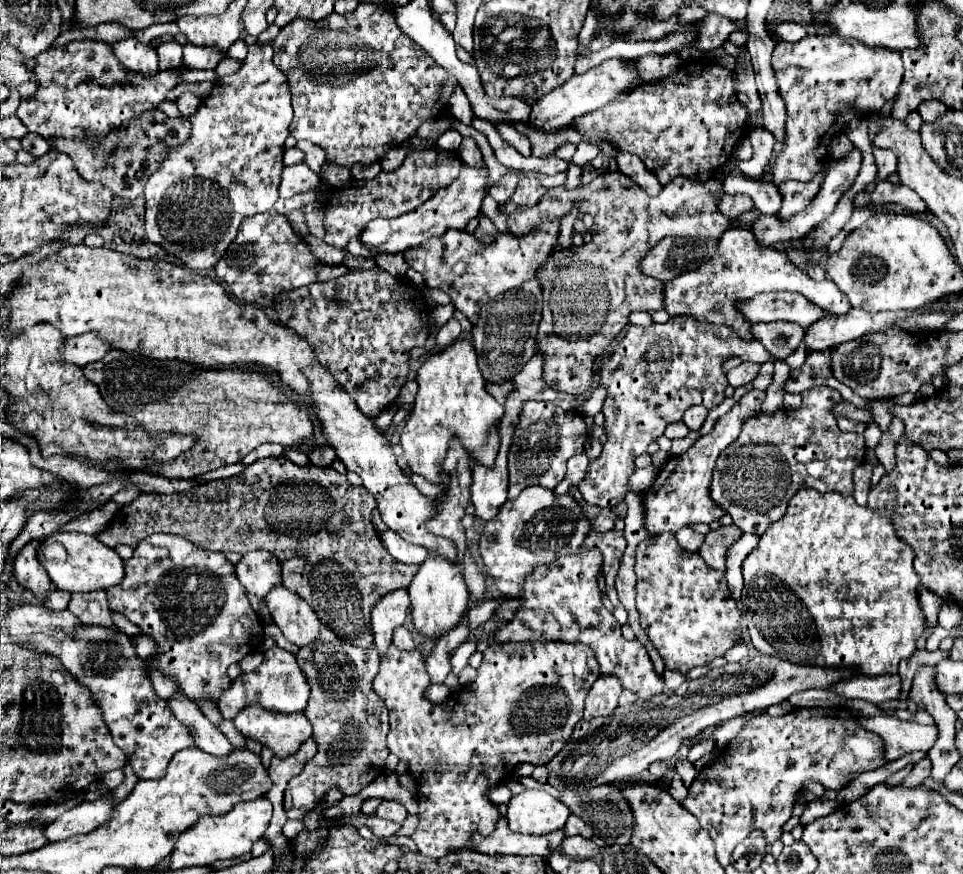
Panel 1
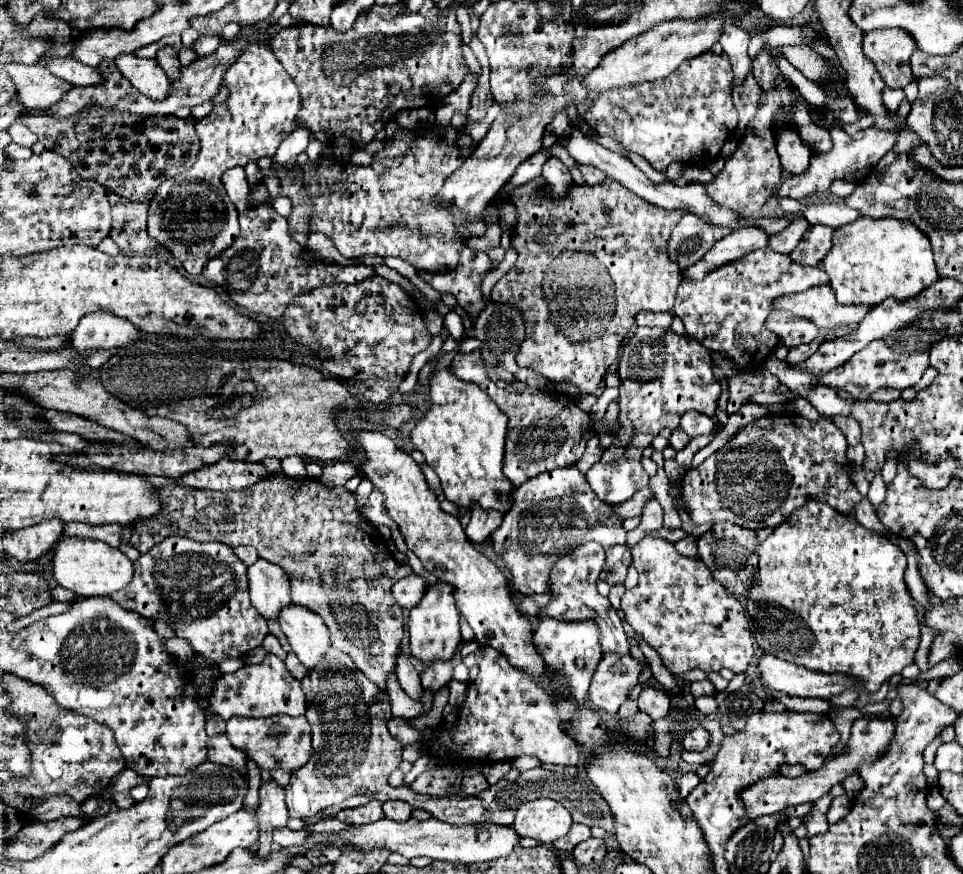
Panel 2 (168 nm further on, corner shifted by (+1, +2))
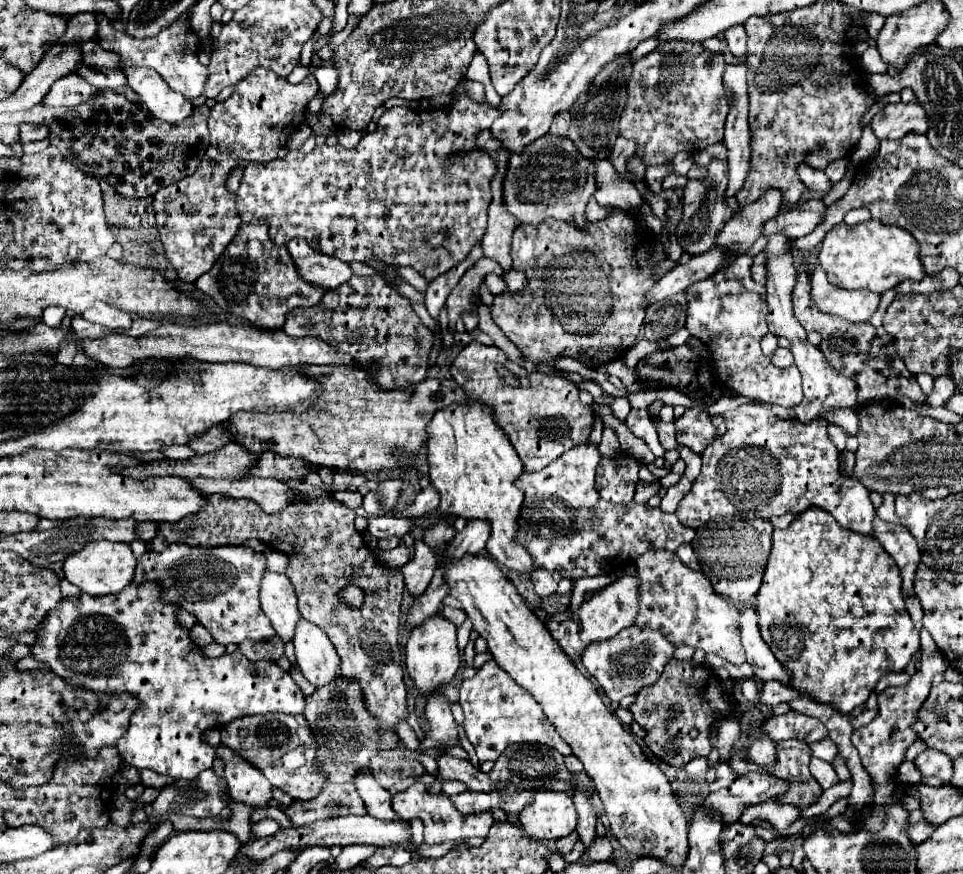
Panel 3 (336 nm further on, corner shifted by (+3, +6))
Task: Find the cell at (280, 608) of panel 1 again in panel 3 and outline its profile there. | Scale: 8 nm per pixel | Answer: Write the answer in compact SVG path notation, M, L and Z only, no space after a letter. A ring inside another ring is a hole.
M305 618L299 620L295 630L295 656L301 674L313 686L327 686L341 676L341 662L327 634Z

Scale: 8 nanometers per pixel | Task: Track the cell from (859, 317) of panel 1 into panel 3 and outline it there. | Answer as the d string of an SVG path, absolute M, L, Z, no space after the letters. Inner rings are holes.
M777 348L771 356L771 362L777 366L777 368L789 368L793 364L793 358L789 354L787 348Z

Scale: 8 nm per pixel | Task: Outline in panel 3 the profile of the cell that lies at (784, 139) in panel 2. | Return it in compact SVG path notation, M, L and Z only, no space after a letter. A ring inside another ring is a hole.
M801 164L797 168L797 174L801 178L801 182L809 188L809 190L819 190L819 192L829 192L833 188L833 182L825 176L825 172L819 172L807 164Z

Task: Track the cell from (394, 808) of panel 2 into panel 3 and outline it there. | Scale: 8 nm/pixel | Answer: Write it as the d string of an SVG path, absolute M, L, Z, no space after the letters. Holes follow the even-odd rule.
M415 782L411 788L405 792L399 792L393 796L393 810L403 818L403 820L413 820L420 818L424 824L424 841L428 844L439 844L447 840L459 840L459 838L475 838L475 836L487 836L489 828L493 826L493 814L481 812L481 814L461 814L451 798L447 794L427 794L425 784Z

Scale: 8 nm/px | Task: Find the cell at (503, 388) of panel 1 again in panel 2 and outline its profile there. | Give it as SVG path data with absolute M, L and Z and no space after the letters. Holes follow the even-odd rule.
M457 352L451 370L469 382L475 382L481 390L489 394L489 398L507 414L509 418L509 438L505 440L505 476L511 480L513 488L521 486L529 478L545 472L545 470L557 470L565 466L573 466L589 440L593 436L593 422L589 414L585 414L571 398L563 394L553 394L547 390L537 388L525 388L523 392L509 392L505 388L499 388L489 376L481 360L481 352L469 352L461 354Z

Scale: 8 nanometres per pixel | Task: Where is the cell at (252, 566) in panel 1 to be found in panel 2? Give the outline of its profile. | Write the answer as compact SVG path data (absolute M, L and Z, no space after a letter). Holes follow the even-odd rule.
M259 558L255 564L247 568L247 578L253 606L259 610L263 618L277 620L279 610L291 604L289 578L285 570Z

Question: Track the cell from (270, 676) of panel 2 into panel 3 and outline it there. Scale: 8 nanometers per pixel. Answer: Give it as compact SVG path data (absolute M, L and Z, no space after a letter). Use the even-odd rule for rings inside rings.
M159 582L131 584L119 594L91 596L79 594L75 598L63 598L55 610L49 612L39 628L39 640L31 646L33 656L43 660L49 670L75 686L85 686L93 692L121 694L129 692L141 700L141 708L133 714L129 730L117 742L121 758L143 770L149 768L157 774L169 774L175 778L193 780L201 770L211 768L215 760L215 748L201 739L205 730L229 724L235 718L267 712L301 714L305 708L305 696L291 676L273 660L247 660L239 650L225 652L221 658L205 658L201 648L191 640L189 630L177 622L177 606L159 598Z

